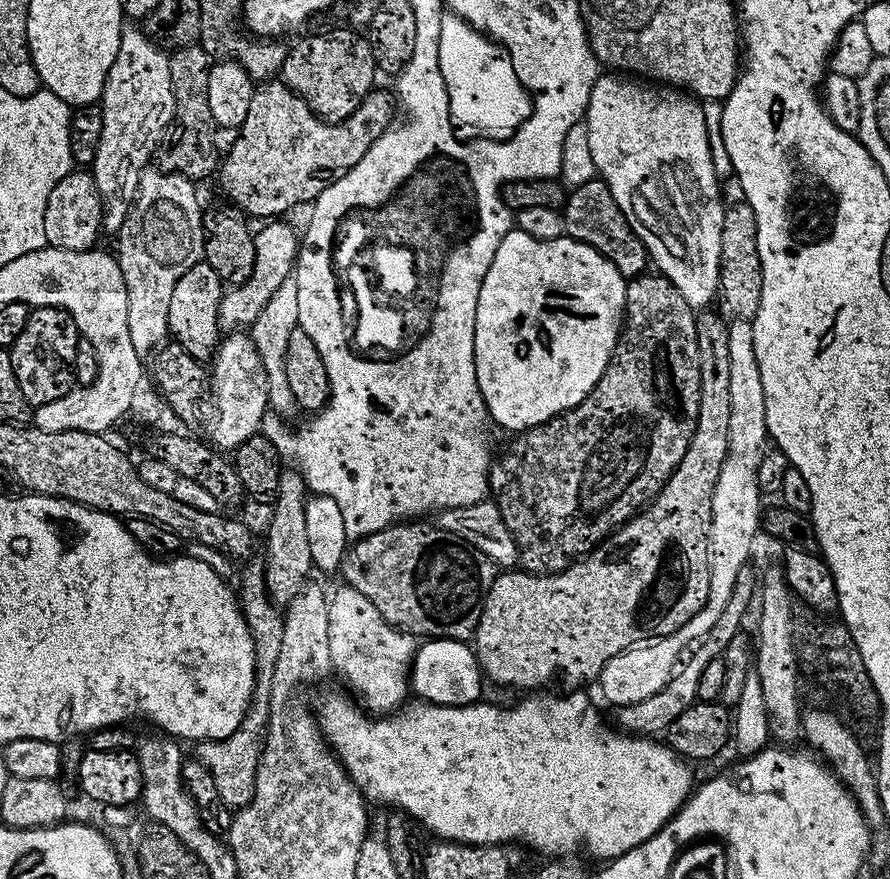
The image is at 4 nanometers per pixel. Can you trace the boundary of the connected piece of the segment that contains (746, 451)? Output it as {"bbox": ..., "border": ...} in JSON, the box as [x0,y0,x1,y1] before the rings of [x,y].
{"bbox":[598,318,769,706],"border":[[[734,318],[729,321],[728,326],[729,337],[729,353],[730,353],[730,438],[726,446],[726,458],[722,462],[722,474],[718,474],[718,482],[714,486],[714,498],[712,499],[712,525],[708,531],[708,569],[710,570],[710,594],[706,598],[706,602],[702,606],[702,610],[698,610],[698,614],[694,614],[694,618],[690,618],[690,622],[686,622],[686,626],[682,626],[678,630],[674,630],[669,636],[658,636],[655,640],[649,640],[643,644],[636,644],[632,648],[622,650],[618,654],[614,654],[614,658],[610,658],[610,662],[606,662],[606,666],[600,671],[598,677],[598,685],[600,684],[600,692],[609,700],[613,706],[622,704],[637,704],[642,702],[642,698],[650,698],[650,694],[658,694],[658,690],[662,690],[662,686],[668,684],[668,680],[676,671],[681,663],[682,657],[685,655],[689,646],[695,645],[710,630],[710,626],[714,626],[714,622],[718,622],[718,617],[722,614],[722,610],[726,610],[726,602],[730,602],[730,594],[734,594],[734,582],[738,582],[738,570],[742,570],[749,563],[748,555],[752,552],[752,539],[761,531],[761,513],[762,513],[762,493],[758,486],[758,462],[766,447],[766,441],[769,439],[768,427],[766,426],[766,393],[762,390],[762,370],[758,370],[758,357],[754,354],[753,342],[753,326],[751,321]]]}

